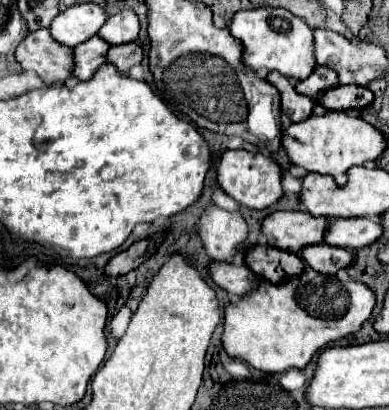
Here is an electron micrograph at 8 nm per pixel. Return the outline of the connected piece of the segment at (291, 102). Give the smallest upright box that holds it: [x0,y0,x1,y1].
[267,74,313,122]

